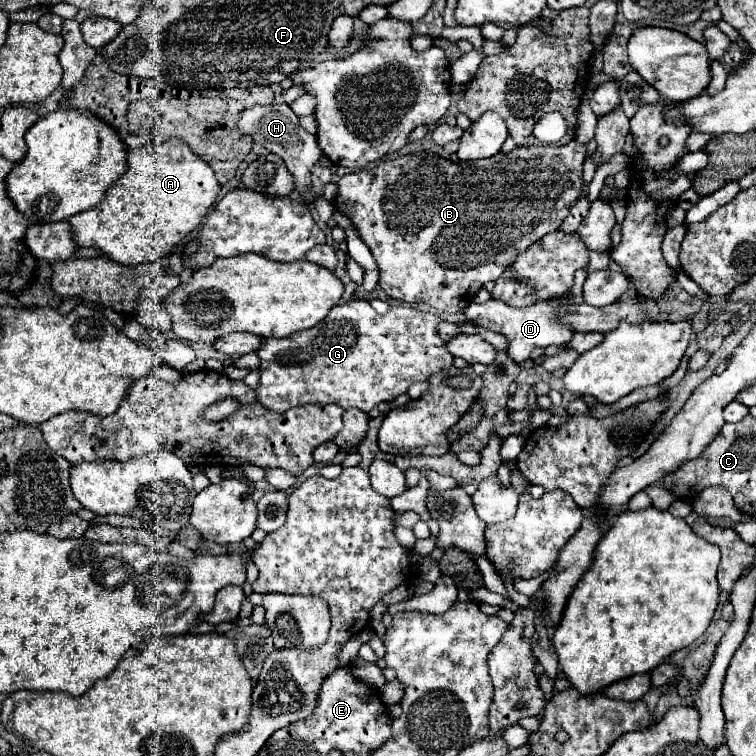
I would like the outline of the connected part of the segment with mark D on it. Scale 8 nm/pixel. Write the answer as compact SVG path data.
M580 270L576 272L576 282L572 286L572 292L568 292L568 296L564 296L564 300L544 300L540 304L532 304L528 308L512 308L500 300L488 300L484 304L476 304L472 302L464 314L468 318L468 322L474 322L482 328L488 328L488 330L494 330L494 332L500 332L508 338L510 342L510 348L508 348L508 356L514 360L514 362L524 362L528 358L534 358L540 350L548 348L548 346L566 346L574 332L572 328L568 328L566 324L560 324L560 312L556 312L556 308L560 308L560 304L582 304L582 284L586 280L586 272Z

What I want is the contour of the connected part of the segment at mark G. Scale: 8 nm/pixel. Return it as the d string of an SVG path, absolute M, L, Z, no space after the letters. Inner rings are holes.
M366 300L334 306L326 322L288 338L266 338L258 348L260 386L258 402L270 410L286 412L304 404L338 404L370 412L380 402L404 394L410 384L452 366L454 358L438 336L440 316L412 306L392 306L380 316Z

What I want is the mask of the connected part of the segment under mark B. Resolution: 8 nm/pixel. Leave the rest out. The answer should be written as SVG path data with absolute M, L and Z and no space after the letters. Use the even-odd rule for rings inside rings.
M570 140L564 146L522 146L516 148L512 152L498 152L492 158L484 158L484 160L472 160L472 162L450 162L442 156L434 156L432 152L418 152L418 154L408 154L408 156L400 156L396 160L386 160L380 162L374 168L364 168L358 172L350 172L342 178L338 178L336 186L338 186L338 194L334 198L336 208L350 218L350 222L354 224L360 240L370 248L378 272L380 272L380 288L392 296L394 300L402 300L402 302L418 302L418 304L428 304L432 308L436 308L438 312L462 312L474 298L474 294L486 284L486 282L494 282L502 276L504 268L508 268L508 264L512 264L516 260L516 256L520 252L524 252L530 244L534 244L536 240L540 240L542 236L550 234L552 230L558 230L562 220L568 216L570 208L574 206L574 202L580 198L582 194L582 162L586 158L586 148L576 142Z

